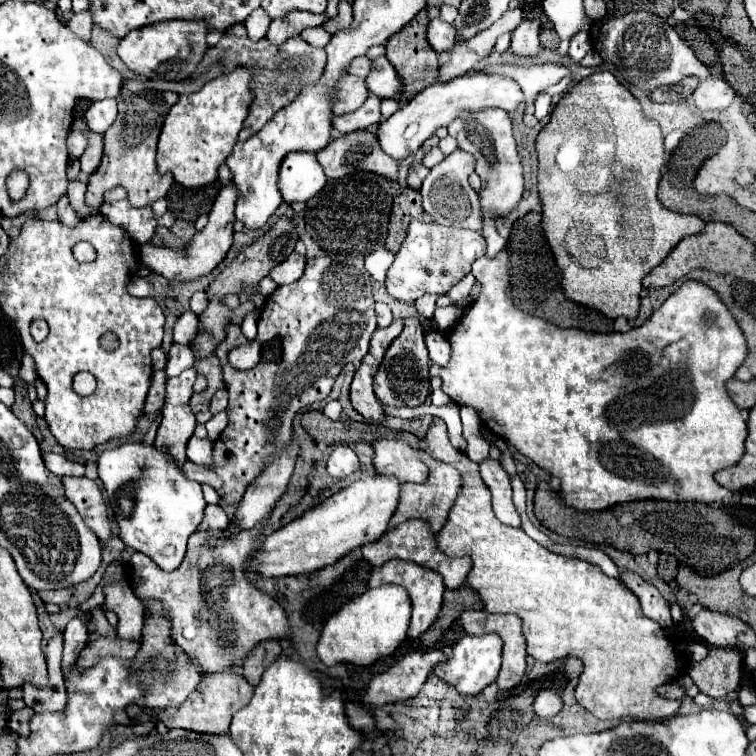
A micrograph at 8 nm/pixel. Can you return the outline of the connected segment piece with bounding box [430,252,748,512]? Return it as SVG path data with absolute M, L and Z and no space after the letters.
M500 252L496 258L478 258L472 264L474 278L482 284L480 296L470 304L468 310L464 310L460 322L450 330L448 342L452 346L452 356L446 368L432 366L430 374L442 378L442 390L458 404L472 406L482 422L502 440L512 444L520 454L536 462L540 468L550 472L552 476L562 480L562 494L564 502L576 510L606 510L620 502L632 502L632 500L696 500L696 502L724 502L732 498L734 494L720 486L714 480L714 472L724 470L732 464L736 464L744 454L744 440L746 440L746 420L740 414L740 408L730 398L726 390L726 382L734 378L736 370L744 364L748 356L748 342L744 340L744 334L740 332L740 324L736 324L736 318L728 310L728 306L708 288L706 284L700 284L700 280L688 280L684 282L674 294L666 298L666 302L654 310L650 320L646 324L630 330L630 332L584 332L578 328L560 328L544 318L530 316L514 306L510 296L510 272L508 272L508 254Z

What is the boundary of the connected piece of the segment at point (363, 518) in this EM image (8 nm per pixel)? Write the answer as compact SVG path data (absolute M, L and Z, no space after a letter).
M364 476L352 482L348 488L332 494L320 506L304 512L284 528L272 532L262 544L260 552L254 554L250 570L262 576L298 576L312 574L324 566L334 564L346 552L378 540L386 530L388 522L398 508L400 480L396 476Z

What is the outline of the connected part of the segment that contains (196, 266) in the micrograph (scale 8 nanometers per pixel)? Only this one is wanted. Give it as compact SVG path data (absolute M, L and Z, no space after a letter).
M230 184L226 188L220 190L214 208L210 212L210 220L206 224L204 230L200 230L198 234L192 236L188 248L184 250L176 250L176 248L168 248L168 246L152 246L152 244L144 244L140 250L142 256L142 264L154 272L160 274L168 280L196 280L200 276L210 274L226 256L226 252L232 246L232 234L234 234L234 204L236 204L236 188Z

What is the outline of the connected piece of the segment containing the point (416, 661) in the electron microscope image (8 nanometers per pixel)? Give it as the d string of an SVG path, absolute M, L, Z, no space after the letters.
M442 650L406 654L392 668L372 678L362 703L371 707L381 707L388 702L400 702L416 696L422 684L426 682L428 672L438 662L444 662L444 660L446 656Z

